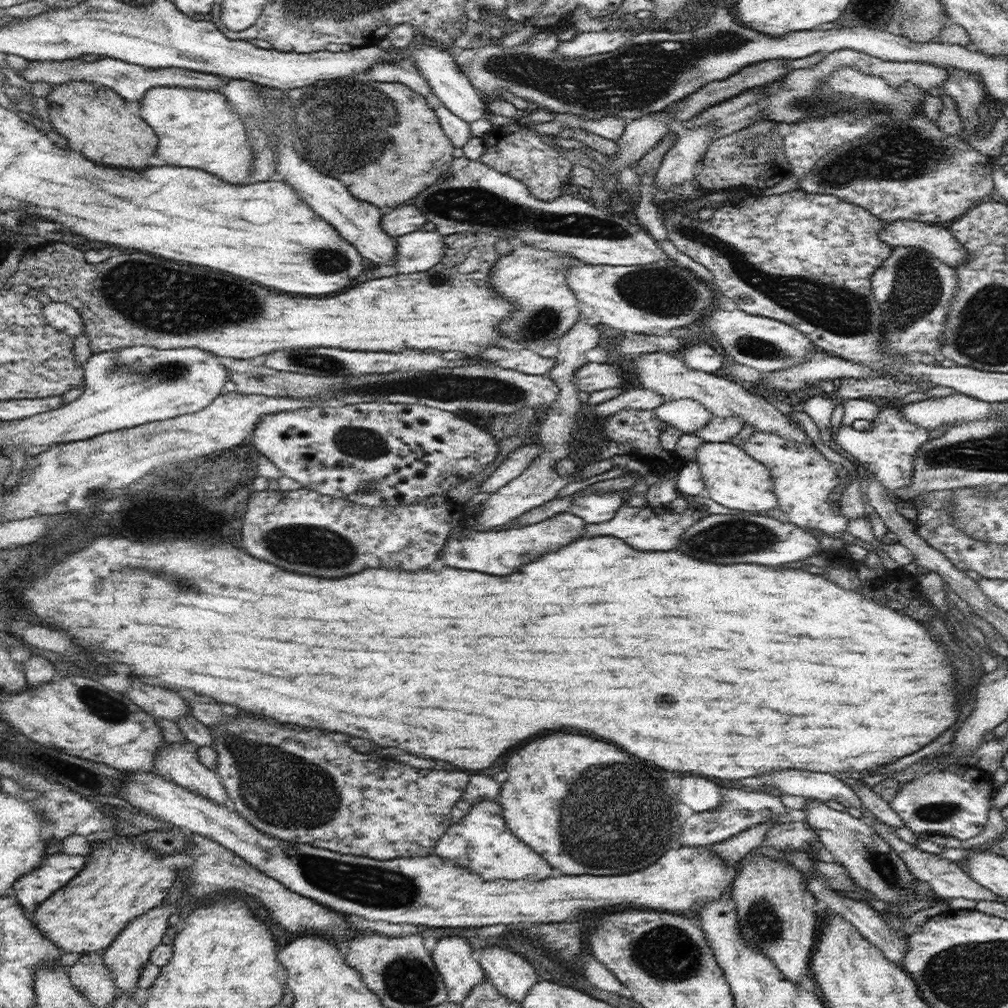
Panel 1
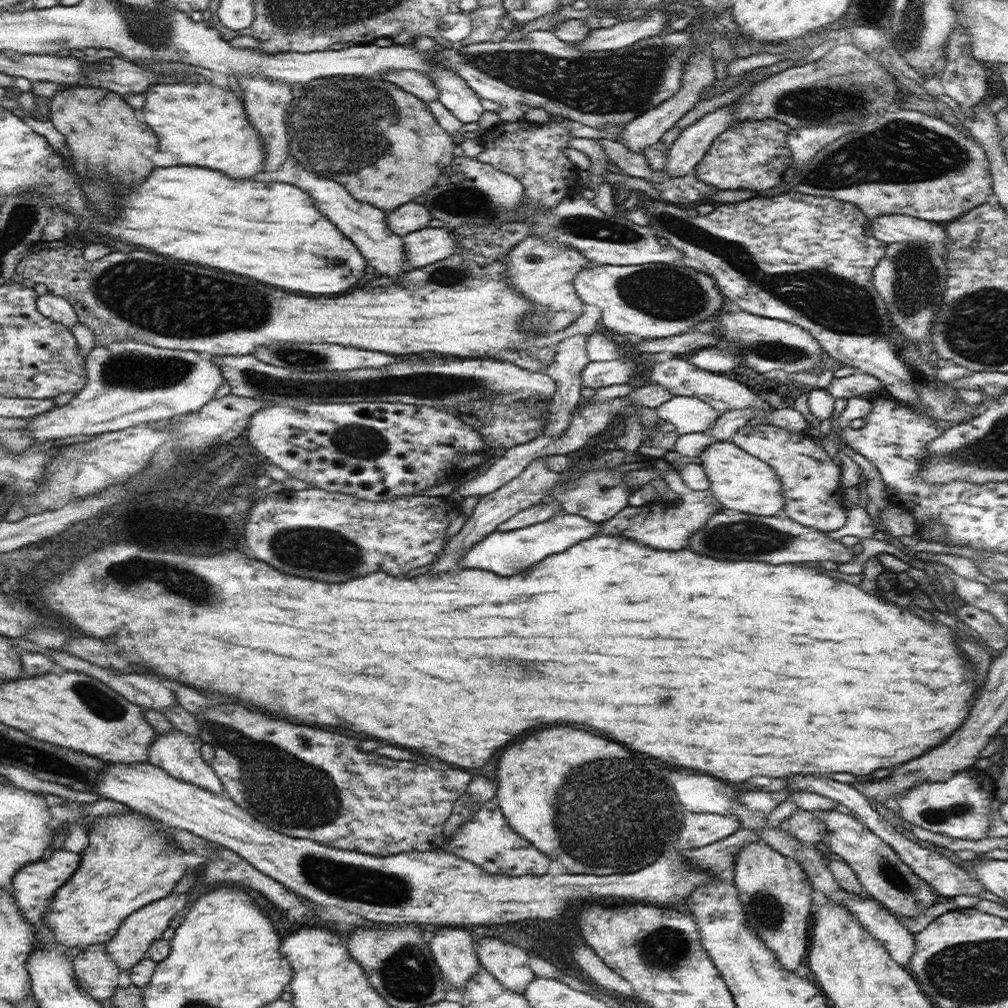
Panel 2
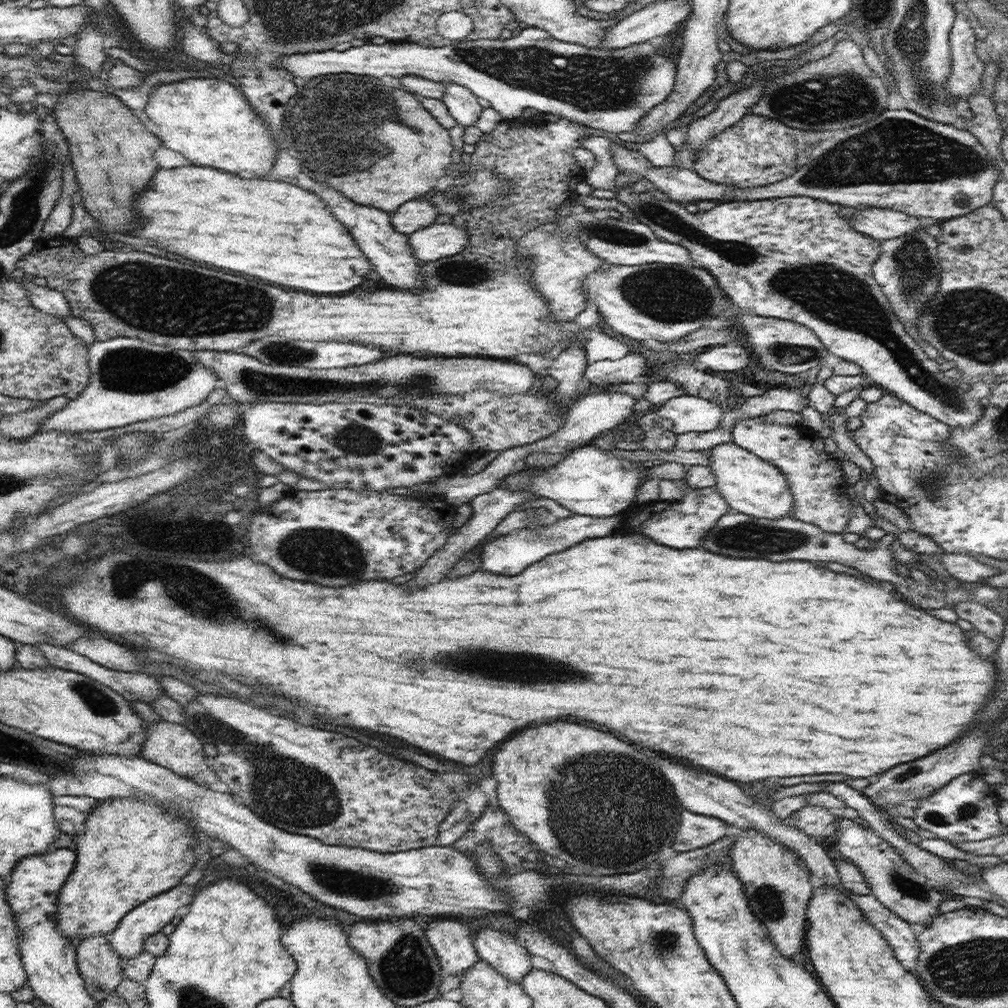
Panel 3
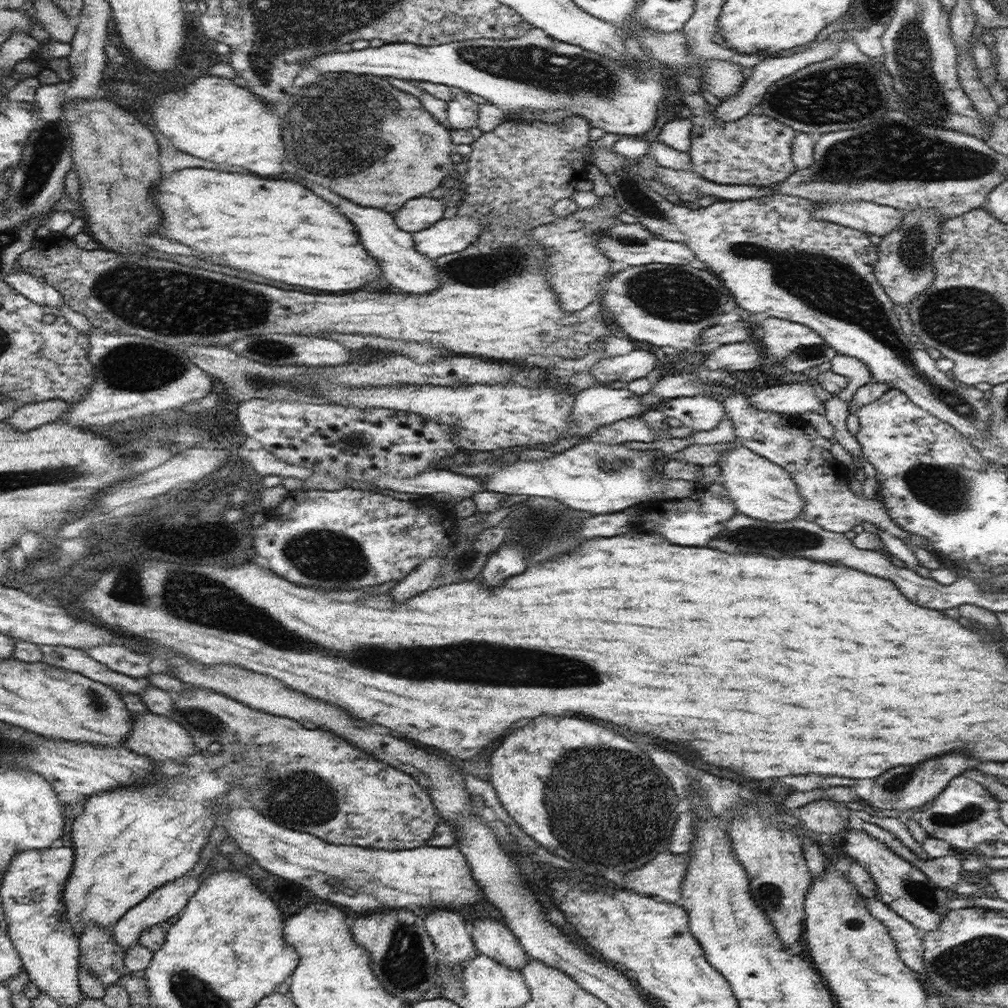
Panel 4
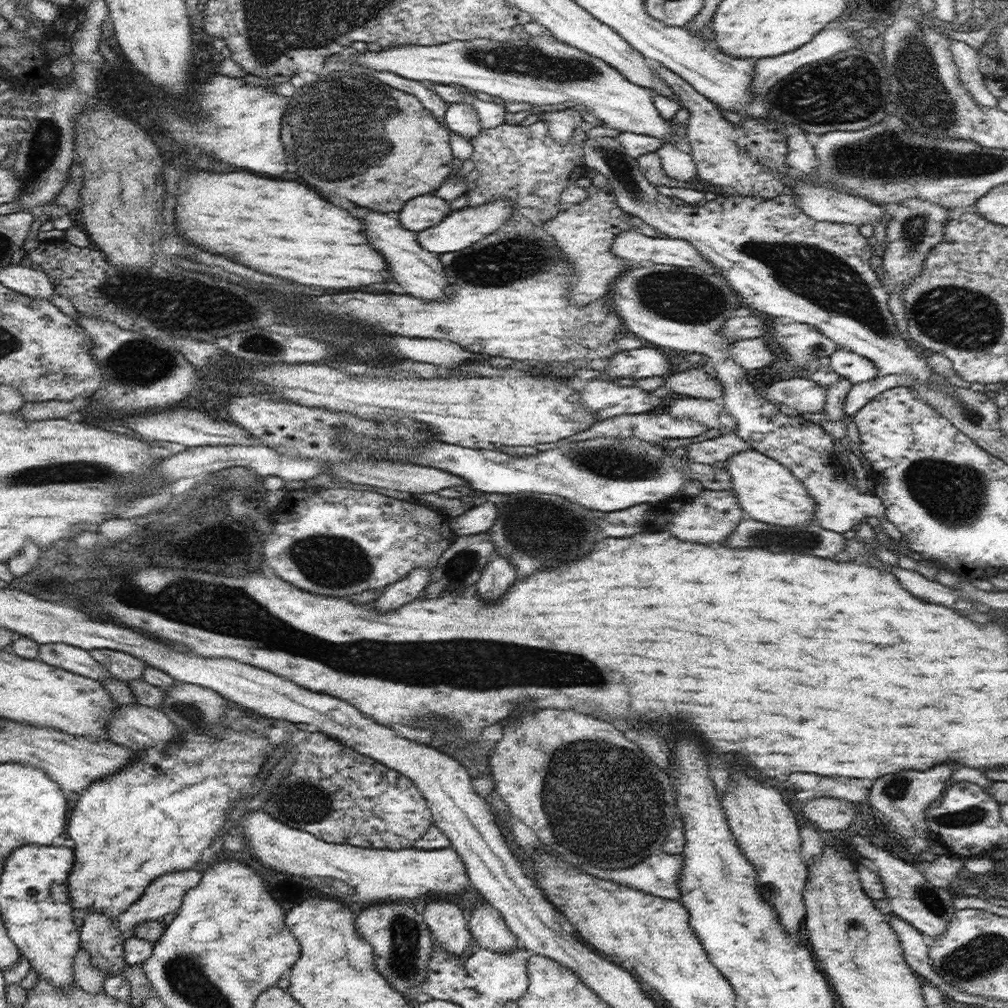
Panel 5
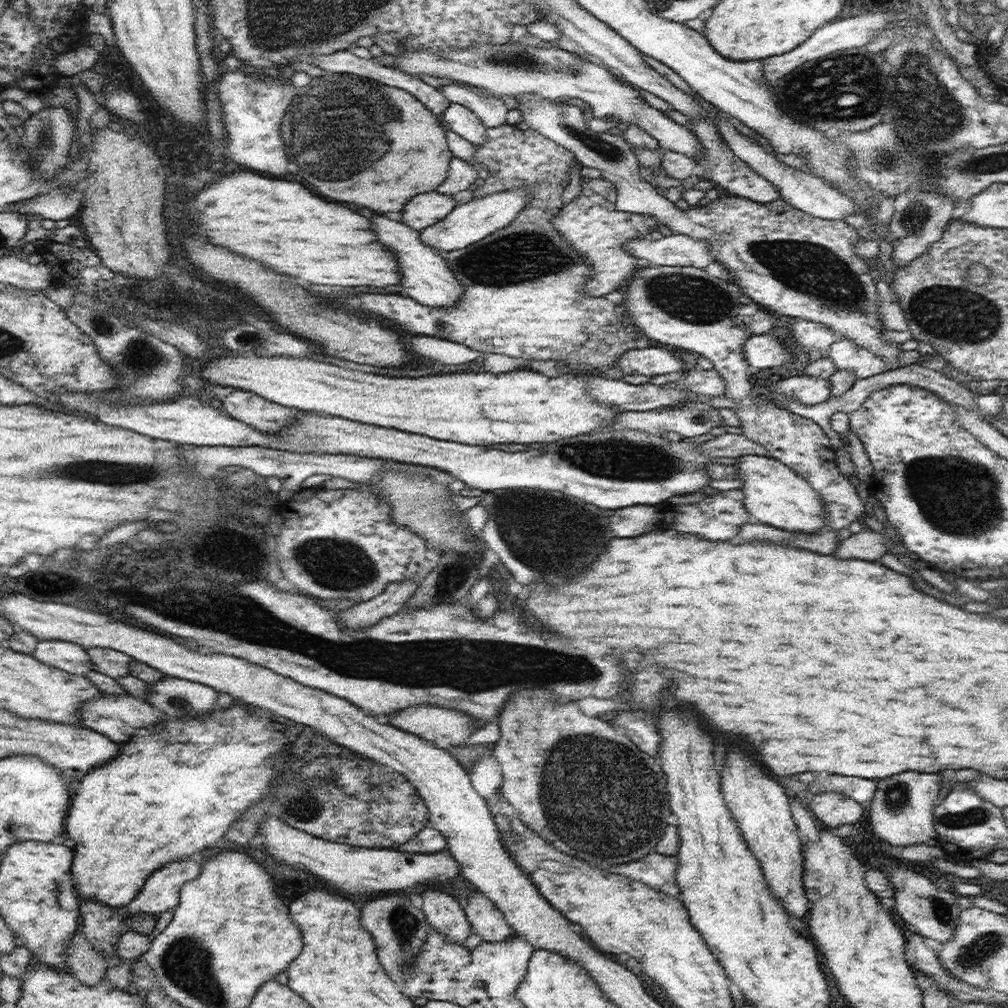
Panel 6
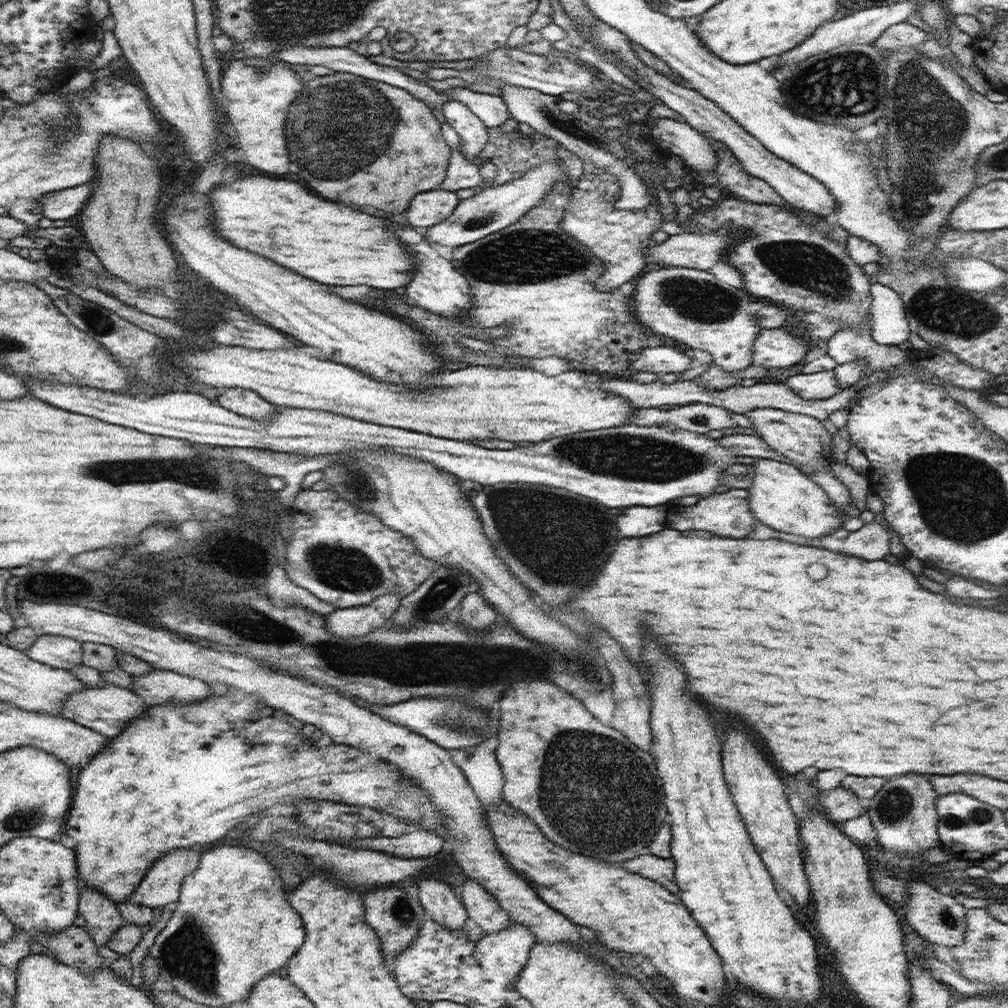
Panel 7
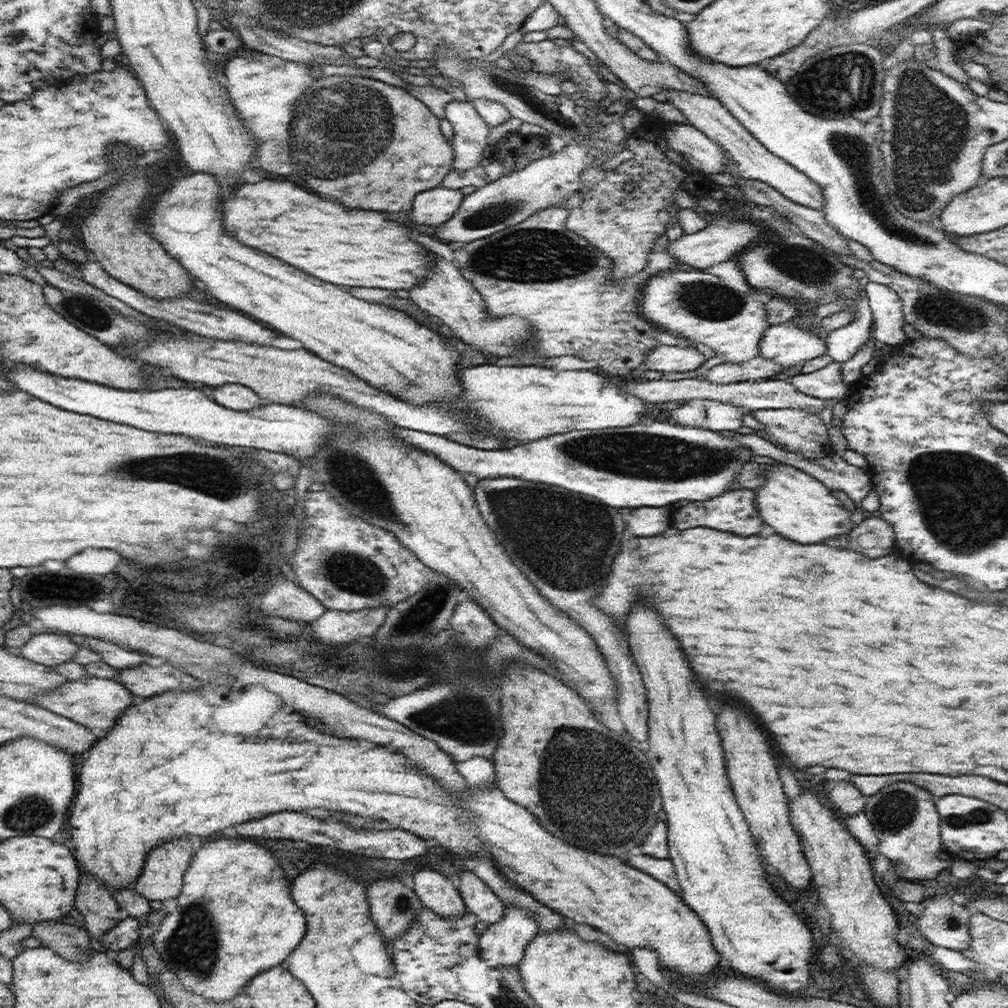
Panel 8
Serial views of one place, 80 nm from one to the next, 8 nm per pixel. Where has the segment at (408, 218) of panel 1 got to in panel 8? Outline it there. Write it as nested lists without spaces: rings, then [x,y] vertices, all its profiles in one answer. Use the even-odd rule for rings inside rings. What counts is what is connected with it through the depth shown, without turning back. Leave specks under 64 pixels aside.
[[[434,188],[418,194],[414,200],[412,218],[418,224],[444,224],[450,220],[465,196],[460,189]]]

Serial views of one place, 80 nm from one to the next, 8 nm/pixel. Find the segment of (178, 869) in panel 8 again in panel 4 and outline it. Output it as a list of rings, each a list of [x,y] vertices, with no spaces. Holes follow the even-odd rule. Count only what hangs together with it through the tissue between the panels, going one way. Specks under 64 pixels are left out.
[[[188,873],[174,882],[167,882],[164,886],[159,886],[151,892],[140,904],[133,906],[118,922],[114,924],[113,933],[116,942],[121,945],[121,949],[126,951],[131,946],[139,942],[140,935],[145,930],[149,930],[153,926],[160,925],[164,921],[173,921],[176,914],[186,906],[188,900],[194,896],[194,892],[198,890],[202,882],[198,882],[198,878],[190,876]]]

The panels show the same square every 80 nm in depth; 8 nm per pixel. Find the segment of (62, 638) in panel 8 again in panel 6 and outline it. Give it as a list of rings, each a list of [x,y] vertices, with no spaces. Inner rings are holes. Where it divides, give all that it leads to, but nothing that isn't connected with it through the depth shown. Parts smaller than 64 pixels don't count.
[[[39,640],[32,655],[40,662],[84,677],[94,669],[86,649],[74,642]]]

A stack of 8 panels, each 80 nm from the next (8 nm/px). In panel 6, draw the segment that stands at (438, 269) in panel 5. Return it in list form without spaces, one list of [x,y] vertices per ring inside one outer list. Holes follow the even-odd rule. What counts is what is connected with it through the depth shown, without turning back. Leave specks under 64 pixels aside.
[[[372,216],[370,220],[372,220],[372,226],[378,234],[378,240],[384,242],[398,258],[398,264],[402,270],[400,284],[410,298],[418,300],[424,306],[452,306],[460,300],[463,293],[462,283],[454,278],[454,274],[448,268],[448,263],[436,250],[432,250],[430,246],[420,242],[420,238],[418,238],[420,232],[408,228],[402,222],[390,220],[386,216]]]

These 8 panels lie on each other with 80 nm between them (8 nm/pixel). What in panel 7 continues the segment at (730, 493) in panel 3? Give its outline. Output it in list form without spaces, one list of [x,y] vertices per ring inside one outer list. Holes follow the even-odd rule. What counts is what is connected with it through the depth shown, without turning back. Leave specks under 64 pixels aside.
[[[757,458],[751,464],[751,468],[753,468],[753,479],[749,488],[748,502],[750,510],[762,524],[804,538],[820,538],[842,526],[844,520],[838,518],[839,512],[824,489],[808,475],[802,474],[798,467],[769,458]]]

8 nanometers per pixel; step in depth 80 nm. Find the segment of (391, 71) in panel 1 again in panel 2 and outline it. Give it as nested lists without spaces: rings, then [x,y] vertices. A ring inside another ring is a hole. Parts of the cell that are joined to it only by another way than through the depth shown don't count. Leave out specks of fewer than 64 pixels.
[[[398,70],[398,72],[383,74],[381,78],[425,102],[432,102],[440,96],[434,80],[416,70]]]

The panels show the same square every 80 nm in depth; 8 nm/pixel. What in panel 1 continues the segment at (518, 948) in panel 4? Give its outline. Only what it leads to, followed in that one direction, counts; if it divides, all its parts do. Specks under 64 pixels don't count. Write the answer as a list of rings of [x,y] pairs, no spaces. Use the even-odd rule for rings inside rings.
[[[497,945],[485,947],[478,961],[495,989],[518,1004],[538,982],[536,968],[509,949]]]

